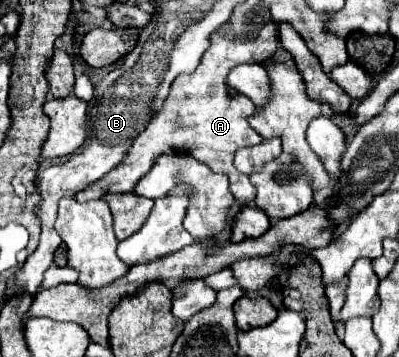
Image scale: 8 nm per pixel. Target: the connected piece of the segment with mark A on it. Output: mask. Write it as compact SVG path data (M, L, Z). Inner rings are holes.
M266 21L260 29L258 37L250 41L230 41L222 35L210 35L210 47L202 55L202 61L198 69L190 75L180 75L170 87L170 95L166 97L164 105L154 113L148 127L136 137L132 147L128 149L128 157L124 157L124 165L120 169L112 169L108 177L102 177L102 181L94 181L88 185L88 189L82 189L74 195L76 201L92 201L102 199L106 193L128 193L134 191L134 185L142 175L146 175L158 155L192 155L198 161L204 161L210 165L212 171L224 173L230 179L230 191L238 201L246 201L250 205L256 197L256 189L250 183L248 175L240 173L234 167L234 155L236 149L242 149L244 145L256 145L262 141L262 137L248 125L248 117L256 111L256 105L244 97L244 95L232 95L226 85L228 73L240 65L240 63L258 63L268 61L278 43L278 27L274 21Z

